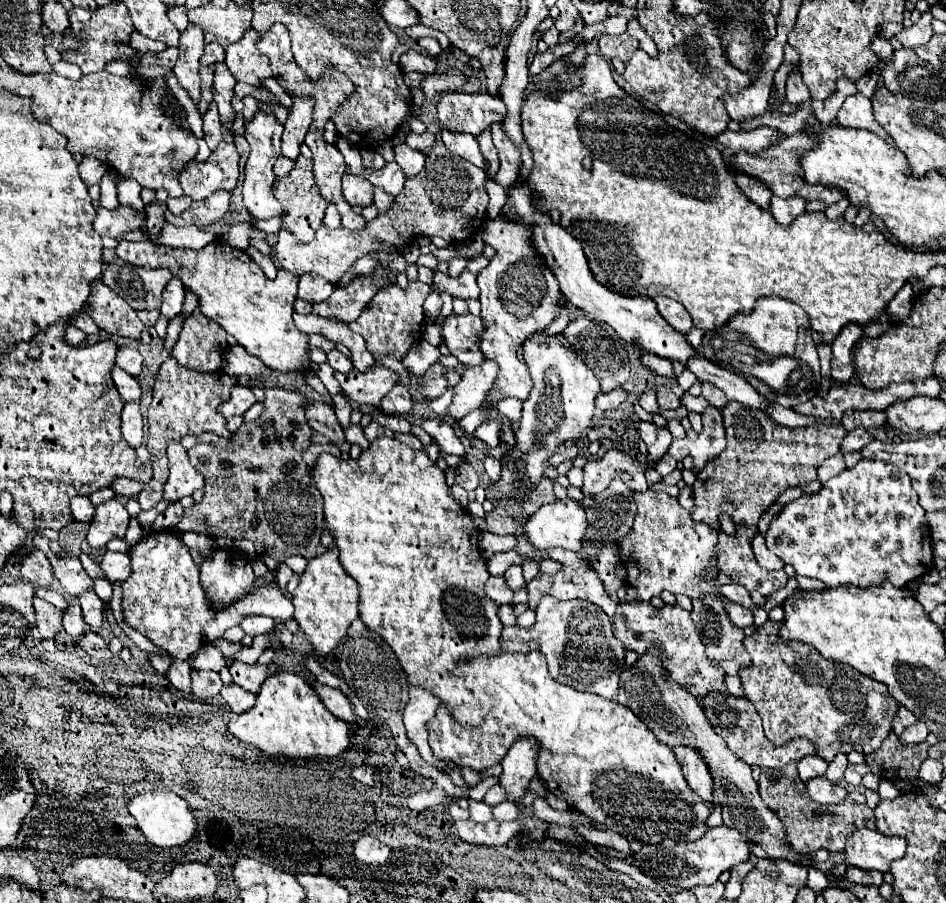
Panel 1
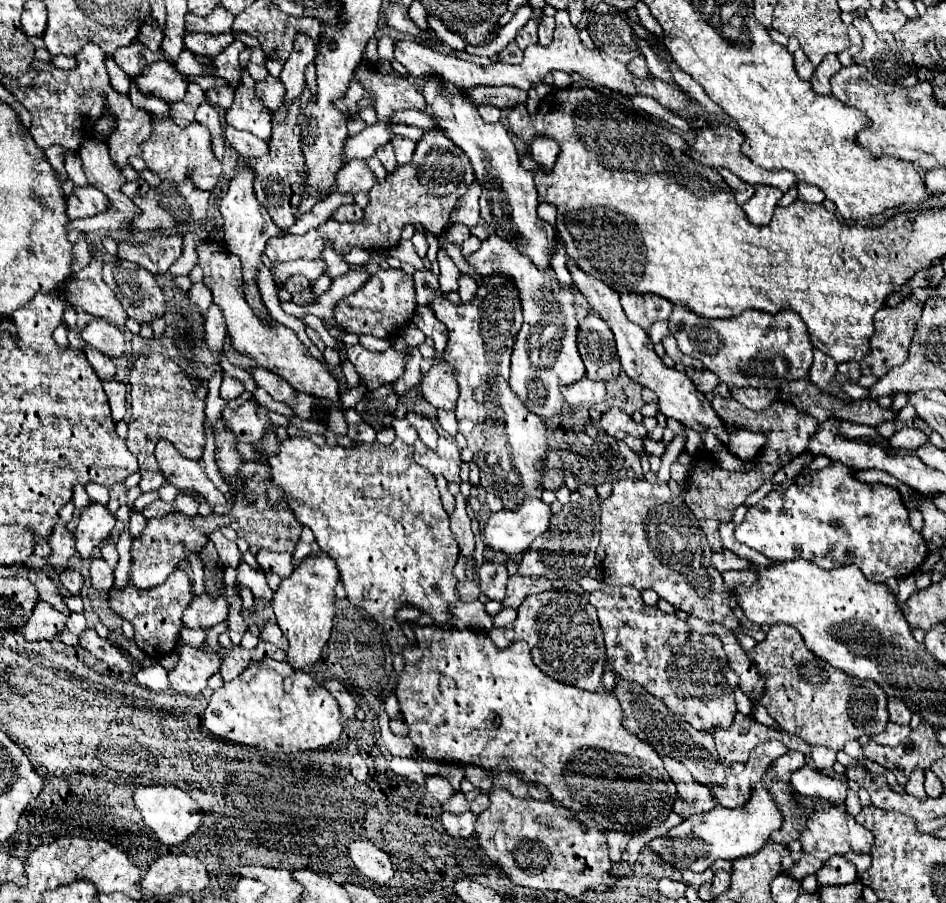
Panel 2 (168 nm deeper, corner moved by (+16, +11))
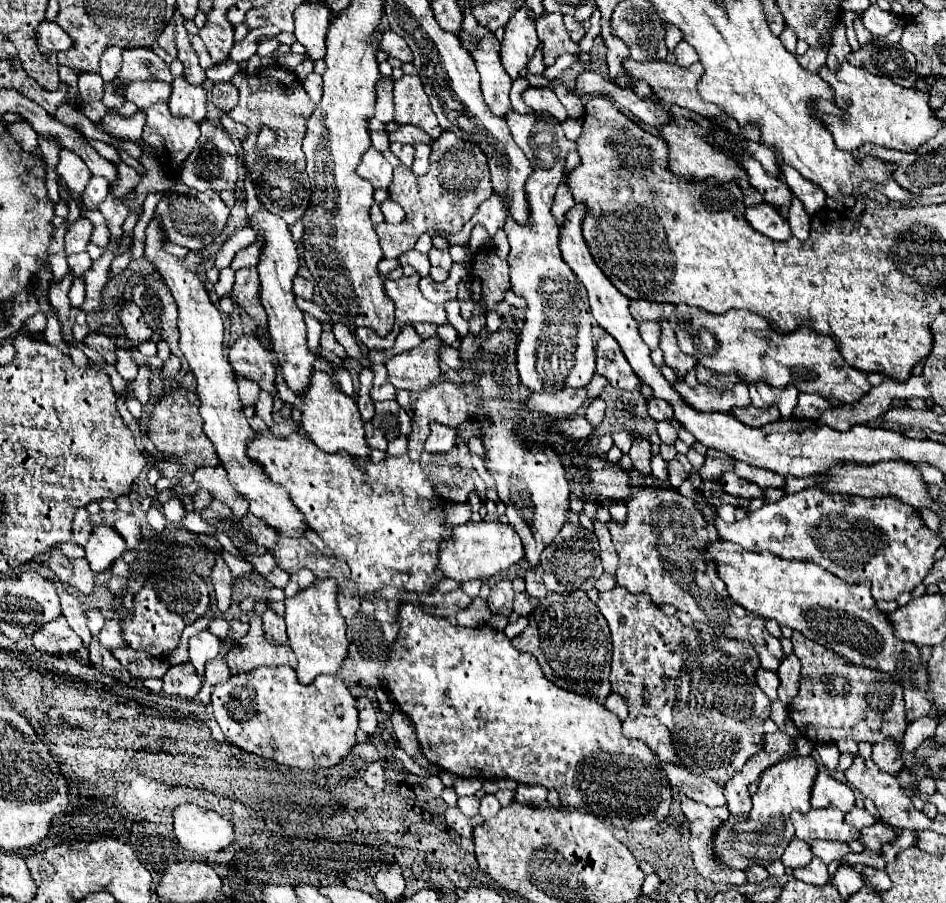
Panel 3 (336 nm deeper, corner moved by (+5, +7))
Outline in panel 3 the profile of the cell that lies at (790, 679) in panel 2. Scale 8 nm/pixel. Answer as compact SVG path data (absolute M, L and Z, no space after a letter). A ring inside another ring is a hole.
M793 632L793 654L801 660L801 688L795 696L789 716L799 732L813 744L837 742L839 738L853 738L855 742L877 744L887 738L903 740L907 728L903 686L889 674L855 666L843 656L825 646L807 640L801 632Z

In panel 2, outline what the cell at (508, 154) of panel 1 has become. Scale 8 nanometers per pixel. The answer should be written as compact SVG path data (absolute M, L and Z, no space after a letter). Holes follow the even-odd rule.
M480 106L478 112L480 112L482 120L488 122L488 124L496 124L496 122L500 120L500 110L498 110L498 108L492 108L492 106Z

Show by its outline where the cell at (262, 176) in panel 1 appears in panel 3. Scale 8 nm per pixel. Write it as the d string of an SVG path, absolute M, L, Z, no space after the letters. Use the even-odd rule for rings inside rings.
M267 210L257 212L247 224L265 240L265 246L263 246L263 252L257 264L257 272L261 280L261 302L269 316L269 334L273 336L273 350L279 356L281 372L285 376L287 386L293 390L293 394L303 396L311 384L315 356L307 346L307 330L303 322L303 312L297 308L295 294L291 290L295 272L299 268L299 256L295 252L295 242L291 240L291 232L285 220Z

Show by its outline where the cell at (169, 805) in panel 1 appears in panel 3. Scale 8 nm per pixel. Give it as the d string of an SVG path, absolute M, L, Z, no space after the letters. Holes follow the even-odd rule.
M181 804L173 810L175 836L179 844L197 854L219 852L225 842L233 842L231 822L209 808L197 804Z

